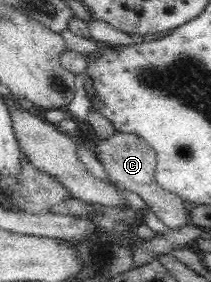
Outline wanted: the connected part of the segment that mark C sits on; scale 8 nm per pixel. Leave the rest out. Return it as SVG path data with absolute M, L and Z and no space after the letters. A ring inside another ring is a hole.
M115 134L108 140L96 139L94 154L103 165L108 176L122 188L139 194L157 214L159 220L170 230L179 230L190 224L189 215L183 206L183 200L171 192L165 191L158 185L155 178L156 156L152 148L144 143L142 138L125 134Z

